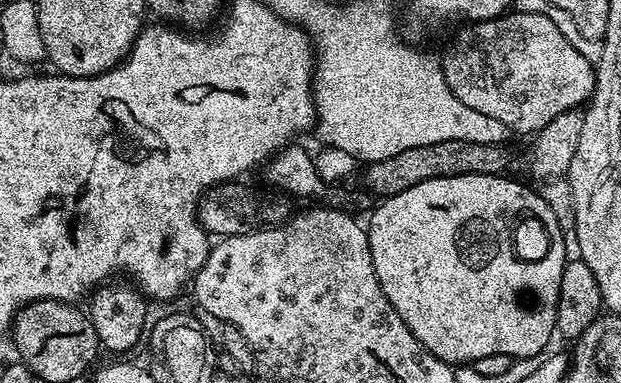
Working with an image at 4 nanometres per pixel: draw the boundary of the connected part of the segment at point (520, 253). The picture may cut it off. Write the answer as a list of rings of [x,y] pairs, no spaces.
[[[473,173],[451,178],[431,178],[428,182],[419,182],[419,186],[411,186],[411,190],[403,190],[403,194],[384,197],[374,207],[368,220],[367,231],[371,262],[375,262],[375,278],[379,278],[379,286],[383,286],[387,302],[395,306],[407,330],[411,330],[411,334],[415,334],[415,338],[423,342],[423,346],[431,350],[431,354],[435,354],[435,358],[454,366],[472,365],[474,360],[488,358],[491,354],[507,354],[518,358],[537,355],[550,347],[549,339],[554,339],[557,327],[559,282],[563,278],[567,261],[563,250],[563,230],[559,230],[559,222],[555,222],[551,206],[547,206],[536,187],[528,188],[527,185],[512,180],[509,174]]]

